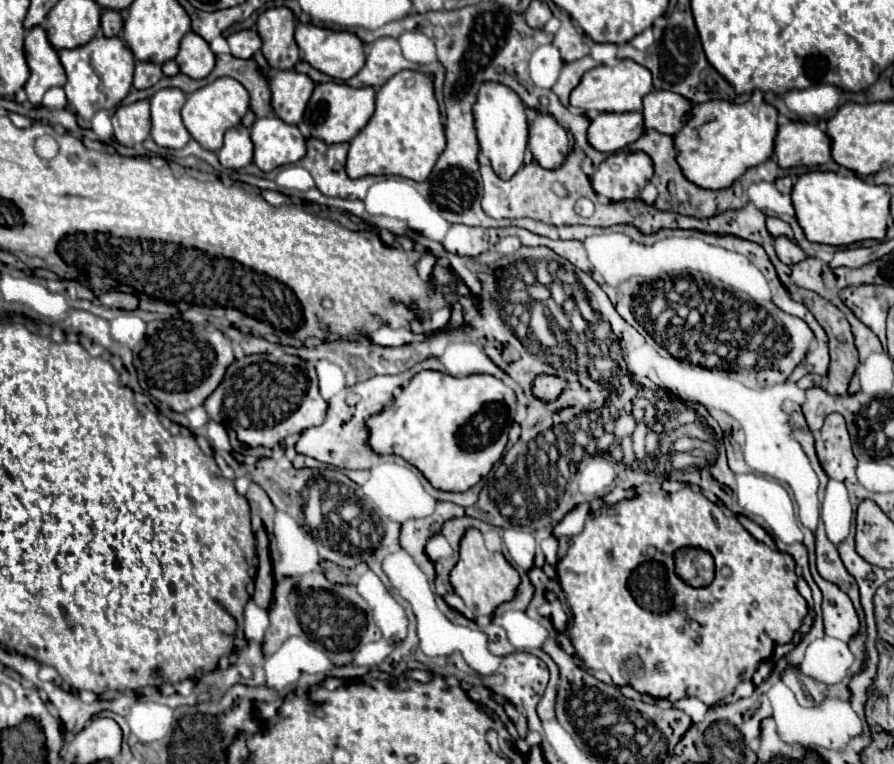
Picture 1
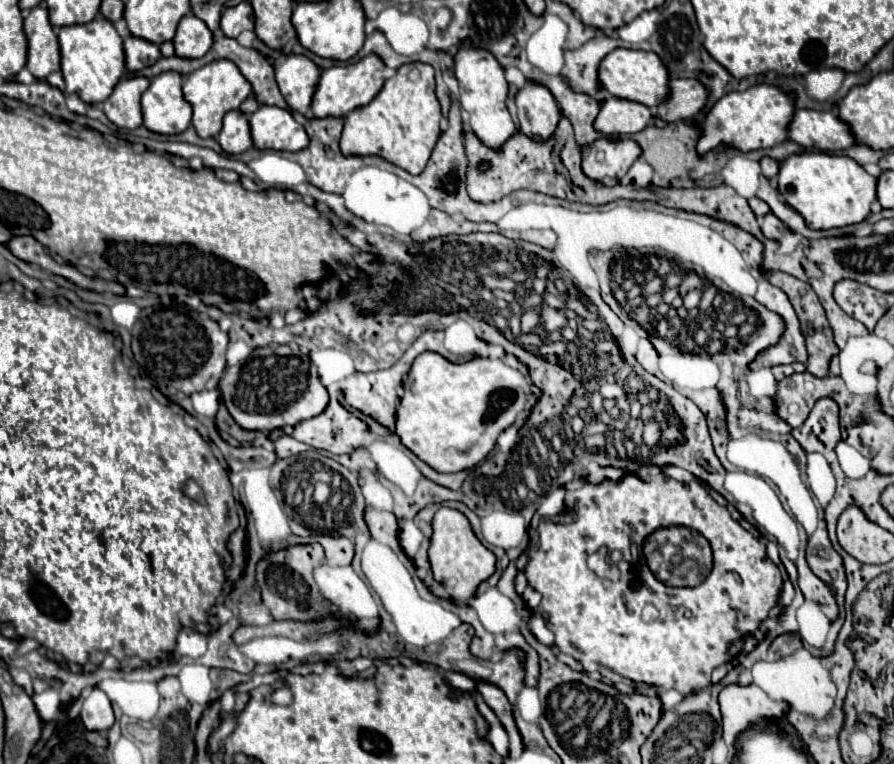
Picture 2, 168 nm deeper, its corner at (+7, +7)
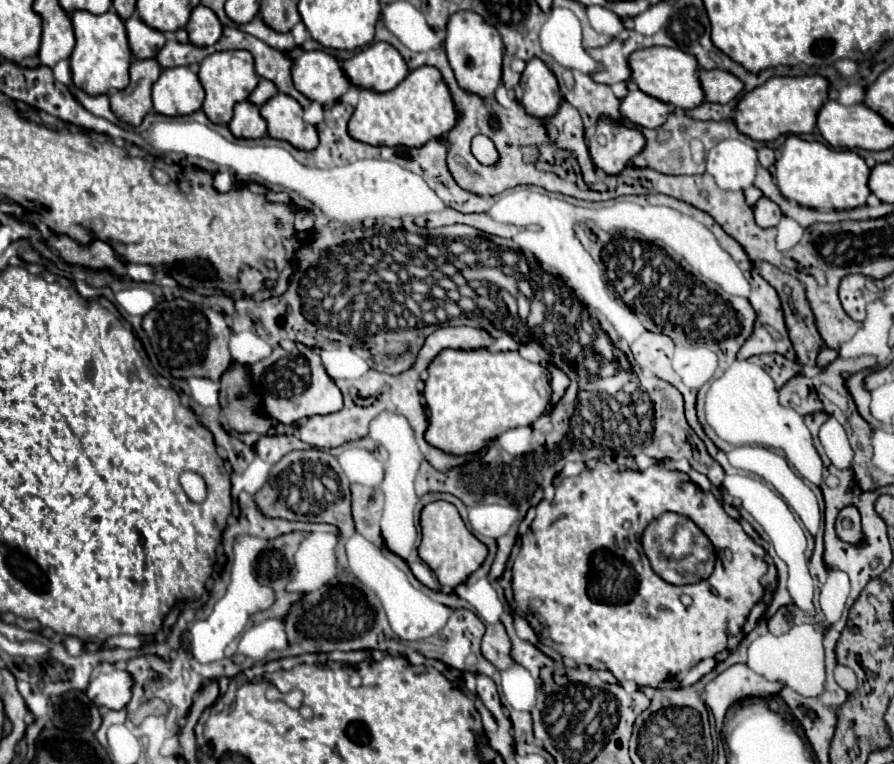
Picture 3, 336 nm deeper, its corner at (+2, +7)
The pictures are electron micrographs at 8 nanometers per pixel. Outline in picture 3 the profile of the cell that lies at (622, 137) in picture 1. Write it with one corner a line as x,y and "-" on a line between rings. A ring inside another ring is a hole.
628,81
627,88
630,92
620,100
620,114
634,126
660,128
670,114
670,106
636,90
634,82

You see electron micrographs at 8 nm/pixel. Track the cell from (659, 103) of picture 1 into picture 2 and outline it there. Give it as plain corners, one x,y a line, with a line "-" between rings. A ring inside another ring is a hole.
673,78
671,80
671,94
665,100
663,108
667,110
659,118
671,120
689,120
693,118
707,102
709,90
695,78

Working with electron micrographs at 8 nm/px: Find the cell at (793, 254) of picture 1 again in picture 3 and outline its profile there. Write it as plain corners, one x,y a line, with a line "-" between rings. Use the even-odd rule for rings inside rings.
762,196
754,206
754,216
756,216
756,224
760,228
774,228
774,226
778,226
778,222
782,218
782,210
770,198

